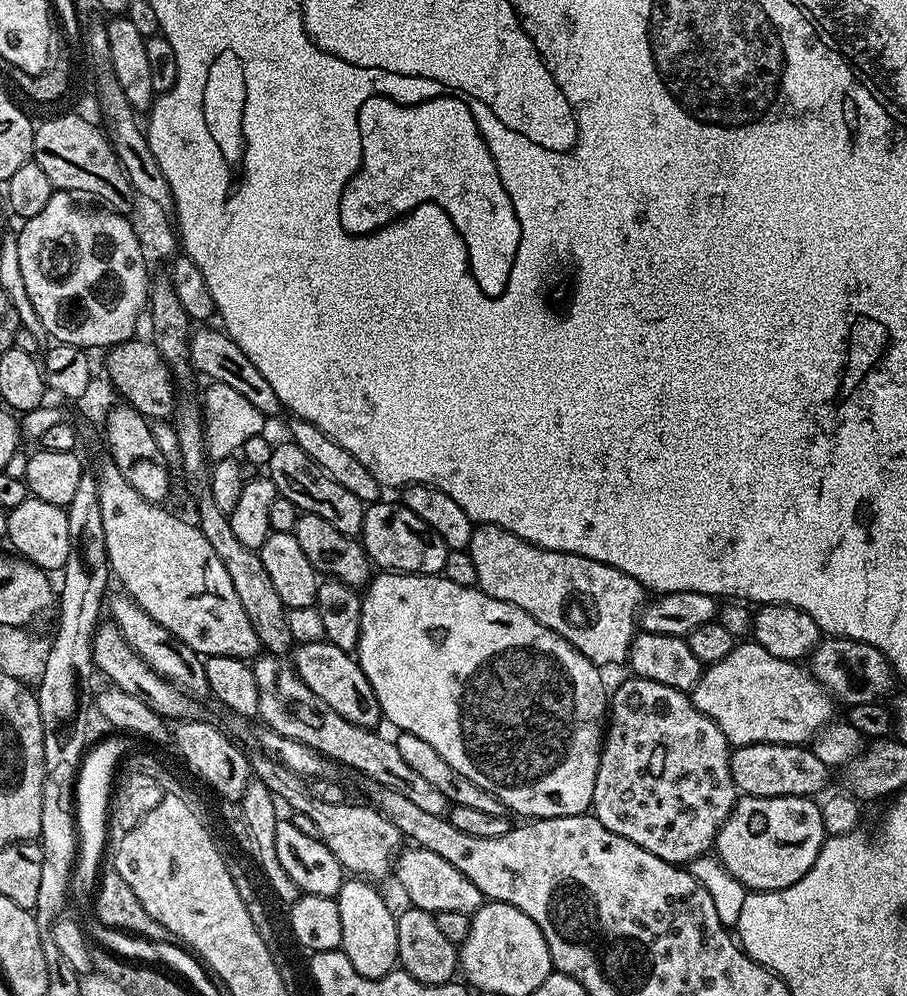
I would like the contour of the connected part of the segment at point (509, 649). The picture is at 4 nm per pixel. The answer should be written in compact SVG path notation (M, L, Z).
M377 571L363 589L360 605L362 606L362 626L360 627L360 644L356 647L355 655L360 661L360 669L366 674L366 678L378 698L380 711L385 721L389 720L396 727L396 730L400 732L418 734L418 738L422 738L425 742L430 742L430 746L434 746L434 750L438 750L438 754L442 754L442 758L446 758L446 762L450 762L450 766L454 766L454 770L458 770L458 774L470 778L470 782L474 782L474 786L482 786L482 790L494 794L494 798L501 800L509 813L517 812L520 818L545 820L555 816L583 816L591 809L594 796L594 778L598 778L598 762L600 761L600 750L606 731L606 713L610 708L610 700L606 692L604 696L604 680L600 677L601 669L597 665L592 664L590 658L586 658L577 648L570 646L570 642L566 642L566 638L554 634L554 630L550 630L546 626L542 626L542 622L538 622L526 610L522 610L510 602L502 602L498 598L490 598L485 592L480 591L479 587L467 588L466 586L458 586L458 582L450 582L442 574L438 576L419 576L413 572Z

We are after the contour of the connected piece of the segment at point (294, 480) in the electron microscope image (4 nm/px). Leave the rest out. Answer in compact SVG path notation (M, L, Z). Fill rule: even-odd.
M285 442L279 445L277 443L266 465L266 474L274 482L277 493L285 496L290 502L294 502L294 506L300 512L318 514L318 518L330 522L330 526L334 526L338 534L353 538L359 537L366 507L365 501L354 498L350 490L338 486L334 478L324 475L320 467L304 451L298 450L296 444Z

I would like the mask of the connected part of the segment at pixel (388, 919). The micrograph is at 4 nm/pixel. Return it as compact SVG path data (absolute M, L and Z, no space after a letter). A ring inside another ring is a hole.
M348 878L334 898L338 914L342 918L342 942L340 948L350 958L350 966L371 980L382 978L393 971L398 964L398 926L397 913L388 909L380 892L367 879Z

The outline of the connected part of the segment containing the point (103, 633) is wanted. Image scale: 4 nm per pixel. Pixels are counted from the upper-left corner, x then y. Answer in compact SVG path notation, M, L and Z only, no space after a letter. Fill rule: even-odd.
M104 622L97 627L92 638L92 662L98 672L100 670L101 674L108 679L105 681L111 682L126 694L141 699L146 706L152 707L160 717L167 718L169 721L172 719L172 722L201 719L201 701L187 696L169 680L163 680L157 672L150 670L150 666L146 662L142 662L139 654L128 645L123 634L116 629L115 623Z

